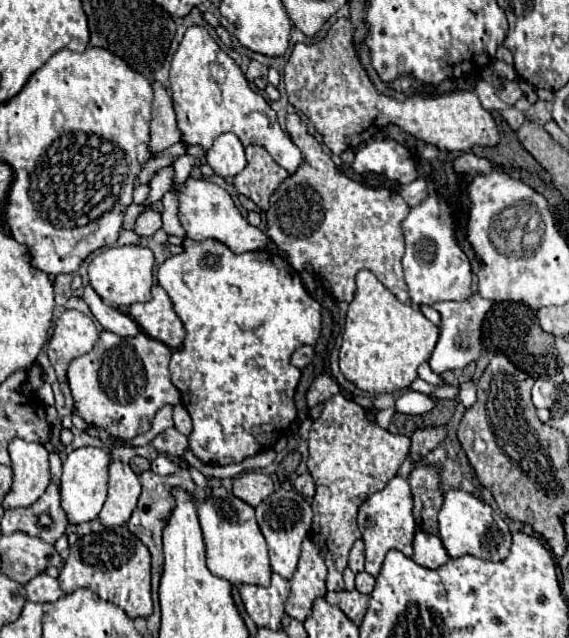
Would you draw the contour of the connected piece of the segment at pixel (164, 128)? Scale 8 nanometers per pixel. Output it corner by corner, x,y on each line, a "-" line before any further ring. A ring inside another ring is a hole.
151,78
151,86
155,92
153,122
151,122
151,152
155,154
177,144
181,140
181,130
177,130
169,90
155,78

